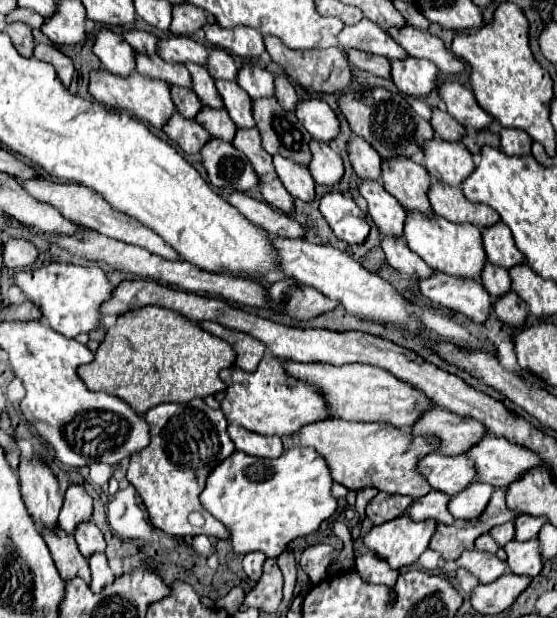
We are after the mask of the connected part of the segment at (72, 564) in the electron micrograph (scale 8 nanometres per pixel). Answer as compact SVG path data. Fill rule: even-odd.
M58 526L58 530L40 530L40 534L50 548L50 554L56 562L56 568L58 568L62 580L70 580L74 576L80 576L86 582L90 582L88 560L82 558L80 550L70 534L60 530L60 526Z

